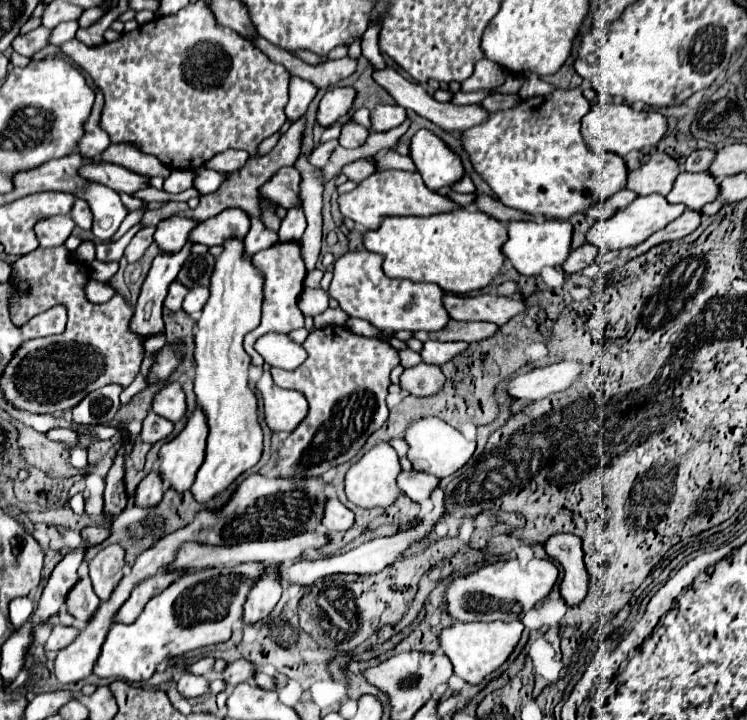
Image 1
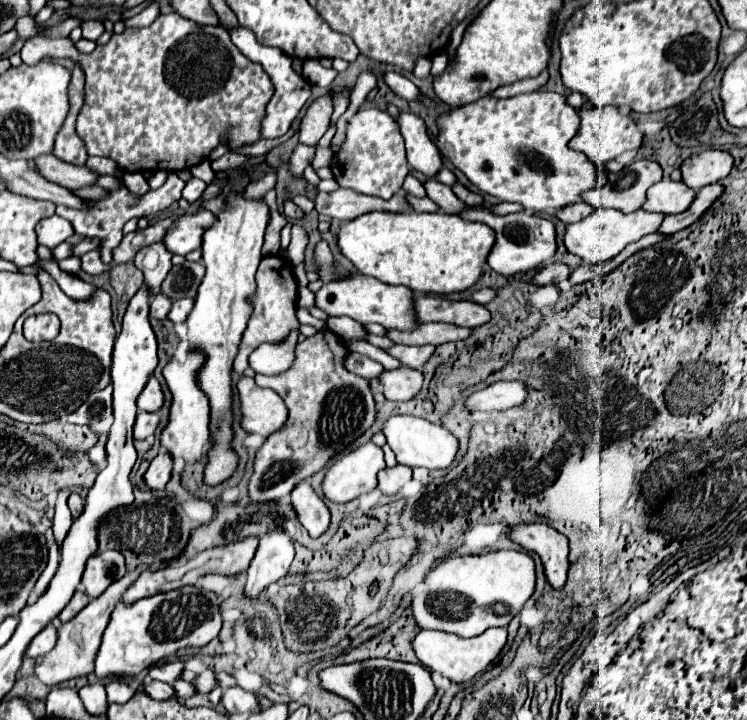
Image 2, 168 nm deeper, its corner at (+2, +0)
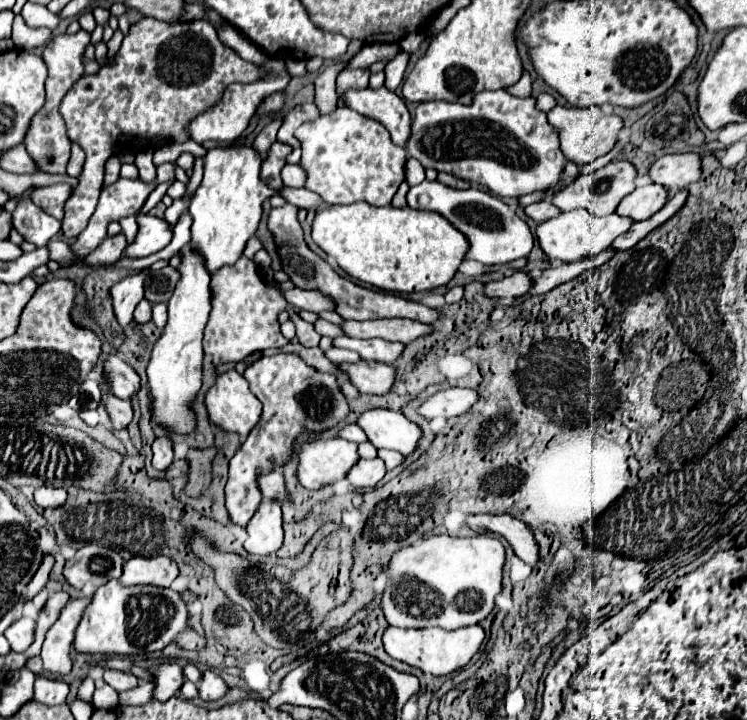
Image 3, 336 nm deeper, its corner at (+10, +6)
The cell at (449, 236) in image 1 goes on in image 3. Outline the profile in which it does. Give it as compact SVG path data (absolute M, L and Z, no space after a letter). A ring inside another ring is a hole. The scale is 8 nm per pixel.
M365 202L329 206L317 212L313 240L353 278L387 292L423 292L445 286L463 262L469 240L437 212L377 208Z

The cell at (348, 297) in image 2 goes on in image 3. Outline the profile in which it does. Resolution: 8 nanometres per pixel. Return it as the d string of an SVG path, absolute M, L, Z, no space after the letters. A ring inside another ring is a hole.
M293 288L285 292L285 300L293 304L297 310L311 310L311 312L325 312L325 310L337 310L337 304L327 294L321 294L319 290L301 290Z

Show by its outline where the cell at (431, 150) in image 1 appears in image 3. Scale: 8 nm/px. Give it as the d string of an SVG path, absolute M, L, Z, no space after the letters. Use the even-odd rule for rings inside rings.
M385 86L379 90L373 90L373 88L347 90L343 98L349 108L357 110L367 118L375 118L377 122L381 122L389 130L391 140L397 142L397 146L405 148L411 136L413 120L403 98L399 98L395 92L387 90Z

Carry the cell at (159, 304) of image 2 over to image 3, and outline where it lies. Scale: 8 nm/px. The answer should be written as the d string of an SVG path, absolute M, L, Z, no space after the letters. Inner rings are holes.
M141 300L139 304L137 304L137 308L135 308L135 322L139 322L139 324L143 324L143 322L149 322L151 320L151 308L153 308L153 304L149 302L149 300Z

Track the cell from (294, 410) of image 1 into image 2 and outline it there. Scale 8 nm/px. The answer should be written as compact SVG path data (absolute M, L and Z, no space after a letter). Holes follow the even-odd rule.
M245 376L237 382L237 394L241 408L241 428L245 432L269 436L283 426L287 408L279 394L269 388L259 388L253 378Z

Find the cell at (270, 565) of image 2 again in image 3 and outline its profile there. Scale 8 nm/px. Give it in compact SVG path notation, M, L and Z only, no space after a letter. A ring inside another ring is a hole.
M261 502L257 514L247 526L245 550L255 556L271 556L283 544L281 506L279 502Z

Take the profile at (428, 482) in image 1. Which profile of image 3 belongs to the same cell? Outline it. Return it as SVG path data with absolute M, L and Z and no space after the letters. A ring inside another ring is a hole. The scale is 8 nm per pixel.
M381 458L361 460L357 462L357 466L353 466L347 480L357 488L375 488L383 480L385 474L387 474L387 468Z

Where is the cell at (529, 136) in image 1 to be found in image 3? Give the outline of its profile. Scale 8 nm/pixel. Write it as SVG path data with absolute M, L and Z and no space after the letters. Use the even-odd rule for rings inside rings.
M507 90L479 92L469 106L447 100L421 102L413 116L407 152L411 158L417 158L423 168L435 168L439 172L443 170L457 178L477 182L501 198L519 198L525 194L557 188L563 182L563 168L567 162L559 148L559 134L549 124L547 112L537 108L537 100L533 96L519 98Z

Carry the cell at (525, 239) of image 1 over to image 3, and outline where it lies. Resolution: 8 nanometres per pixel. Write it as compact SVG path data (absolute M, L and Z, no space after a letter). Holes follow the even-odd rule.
M423 180L421 184L417 184L409 190L407 204L411 208L439 212L449 222L453 222L453 226L457 226L457 230L461 230L465 236L469 236L469 252L465 256L465 260L479 260L487 266L495 266L495 264L505 264L505 262L523 258L535 246L535 238L533 238L529 224L523 218L519 218L515 214L515 210L511 210L497 196L491 196L489 192L483 192L483 190L473 190L473 188L455 190L455 188L443 186L437 180L435 182Z

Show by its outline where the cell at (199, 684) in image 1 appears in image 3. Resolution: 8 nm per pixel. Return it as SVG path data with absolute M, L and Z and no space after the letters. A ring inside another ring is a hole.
M105 670L103 672L103 680L107 684L111 684L117 692L125 692L125 690L131 690L131 688L139 686L139 678L137 676L127 674L127 672L119 672L119 670Z

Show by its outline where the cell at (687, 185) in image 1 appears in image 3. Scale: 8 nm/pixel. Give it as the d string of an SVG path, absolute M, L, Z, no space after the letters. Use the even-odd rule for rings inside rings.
M661 184L639 186L625 200L621 200L621 204L617 206L617 214L631 216L635 222L647 220L667 204L667 194L667 188Z

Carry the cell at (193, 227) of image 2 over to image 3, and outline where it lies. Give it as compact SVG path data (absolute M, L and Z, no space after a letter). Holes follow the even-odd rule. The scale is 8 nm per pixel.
M137 214L137 224L139 224L139 232L125 250L125 256L129 256L129 258L151 256L151 254L163 250L173 238L173 228L165 218Z

